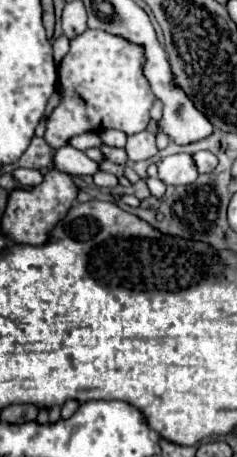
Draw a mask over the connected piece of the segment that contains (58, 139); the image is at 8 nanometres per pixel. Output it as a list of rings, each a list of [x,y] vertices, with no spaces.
[[[87,28],[83,34],[71,38],[71,48],[57,66],[61,102],[53,108],[53,112],[45,120],[45,128],[47,128],[45,136],[43,136],[45,142],[53,150],[57,150],[57,148],[65,146],[73,136],[79,136],[85,132],[101,132],[107,128],[121,130],[127,136],[143,132],[147,128],[147,124],[151,122],[149,110],[151,110],[153,102],[157,100],[153,96],[149,82],[143,76],[143,66],[145,66],[145,48],[141,48],[141,44],[133,44],[121,36],[113,36],[109,32]]]

